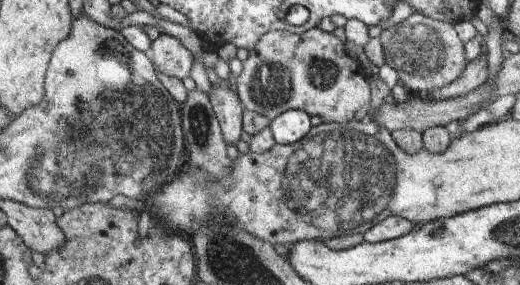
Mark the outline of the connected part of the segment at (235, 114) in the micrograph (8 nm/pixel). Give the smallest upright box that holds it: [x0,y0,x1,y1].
[208,79,246,145]

